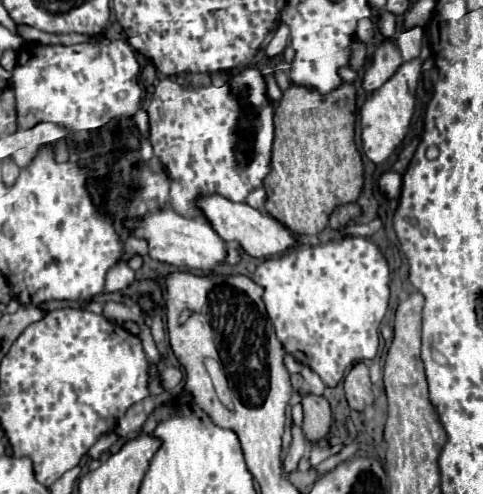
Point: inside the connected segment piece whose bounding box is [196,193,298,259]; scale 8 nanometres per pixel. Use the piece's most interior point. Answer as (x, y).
(260, 235)

